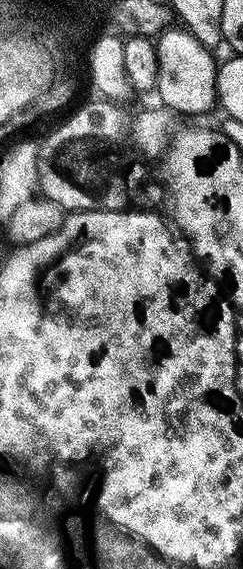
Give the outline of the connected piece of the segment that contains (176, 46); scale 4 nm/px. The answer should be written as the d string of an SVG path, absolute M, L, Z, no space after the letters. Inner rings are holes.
M169 28L154 42L157 52L157 82L155 93L169 106L173 115L189 114L200 118L218 106L216 71L218 62L212 59L213 51L183 28ZM168 41L168 42L167 42ZM172 110L173 111L172 111ZM176 113L176 114L175 114Z

